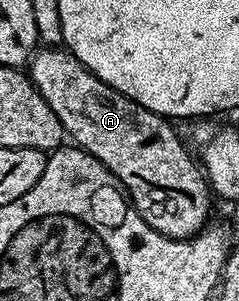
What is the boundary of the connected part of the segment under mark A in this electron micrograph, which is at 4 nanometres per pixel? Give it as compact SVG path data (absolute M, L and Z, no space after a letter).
M64 49L36 51L30 62L30 78L62 121L67 138L120 178L146 225L171 239L191 239L209 226L208 210L214 200L210 184L201 164L192 160L165 116L118 93Z

